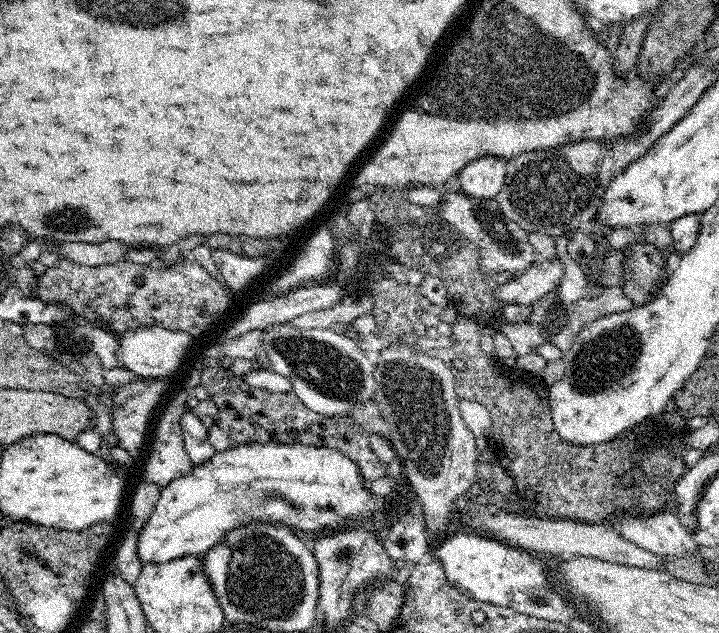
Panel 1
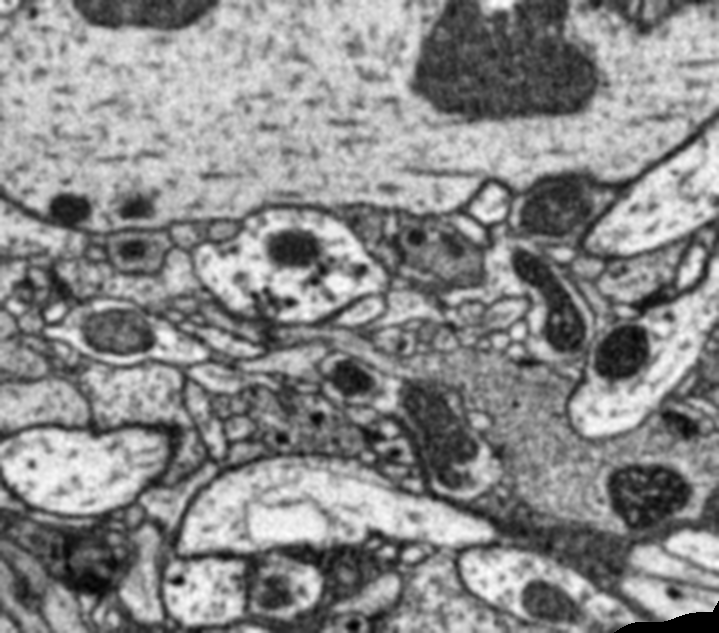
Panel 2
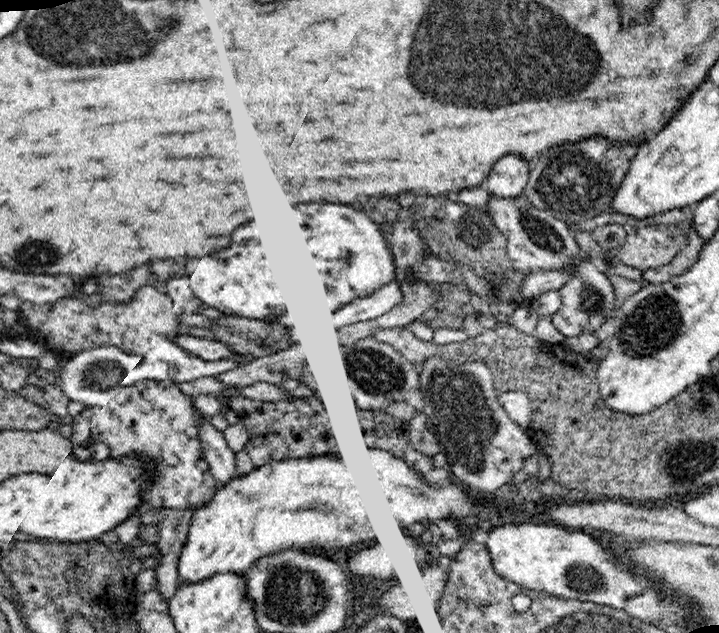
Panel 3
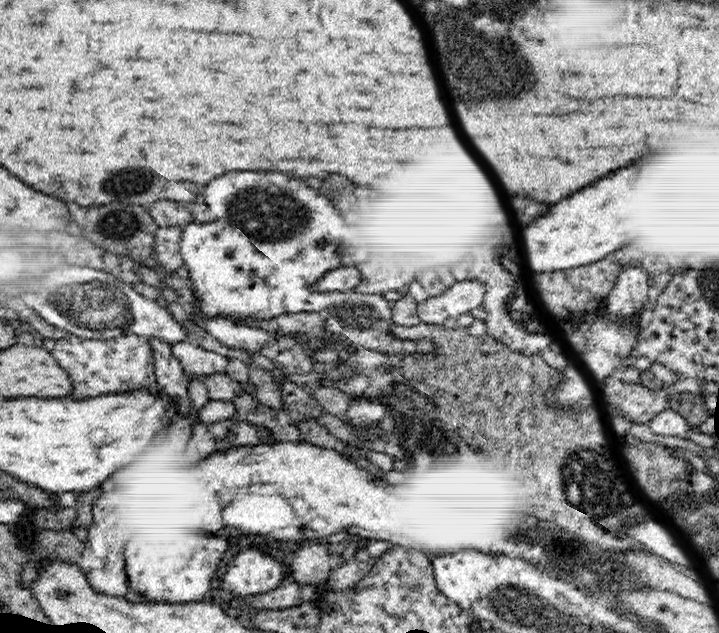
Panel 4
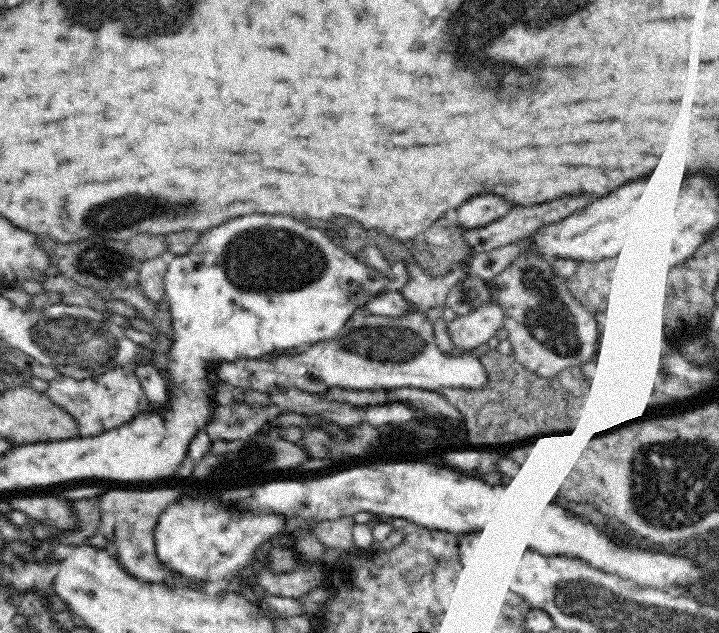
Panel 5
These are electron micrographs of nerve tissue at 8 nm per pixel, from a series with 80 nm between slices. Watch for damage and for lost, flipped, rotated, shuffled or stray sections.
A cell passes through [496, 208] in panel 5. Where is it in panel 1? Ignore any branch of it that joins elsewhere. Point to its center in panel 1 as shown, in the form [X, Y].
[486, 179]

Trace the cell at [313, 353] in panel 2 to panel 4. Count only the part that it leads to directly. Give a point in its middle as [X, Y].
[291, 358]

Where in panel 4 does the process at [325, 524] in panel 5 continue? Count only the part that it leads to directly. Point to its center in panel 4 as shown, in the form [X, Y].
[311, 565]

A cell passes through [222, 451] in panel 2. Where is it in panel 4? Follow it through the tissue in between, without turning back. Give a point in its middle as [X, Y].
[170, 378]

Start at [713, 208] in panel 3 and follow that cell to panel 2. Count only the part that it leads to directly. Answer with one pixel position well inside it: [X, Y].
[692, 269]

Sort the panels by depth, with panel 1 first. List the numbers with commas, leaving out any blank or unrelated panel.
1, 3, 2, 4, 5

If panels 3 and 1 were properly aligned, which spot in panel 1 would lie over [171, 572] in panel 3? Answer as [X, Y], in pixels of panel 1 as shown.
[139, 543]

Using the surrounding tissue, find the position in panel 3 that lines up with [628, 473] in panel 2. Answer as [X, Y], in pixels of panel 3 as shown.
[670, 440]

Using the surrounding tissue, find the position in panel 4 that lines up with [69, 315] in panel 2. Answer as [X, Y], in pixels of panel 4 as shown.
[49, 287]

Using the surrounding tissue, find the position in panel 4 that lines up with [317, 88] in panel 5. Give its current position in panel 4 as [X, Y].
[313, 43]

